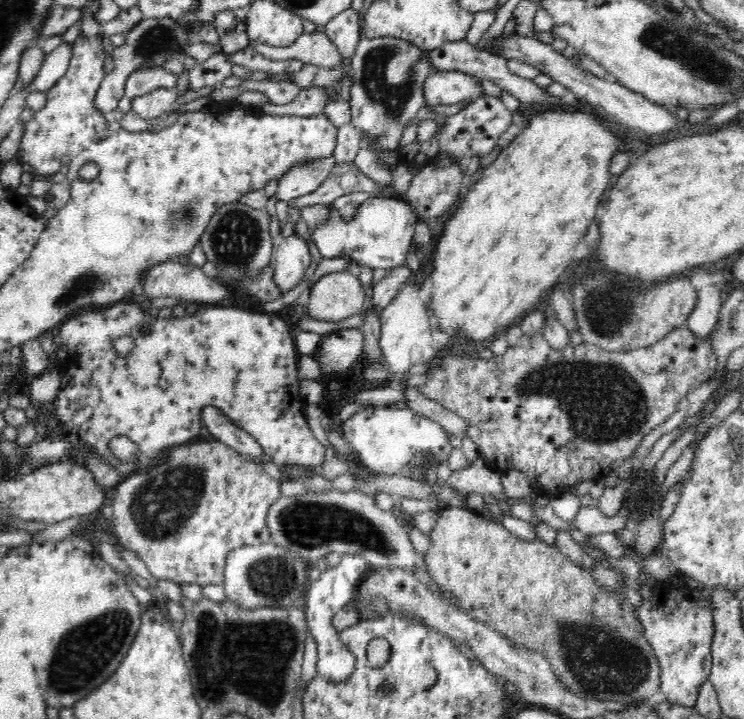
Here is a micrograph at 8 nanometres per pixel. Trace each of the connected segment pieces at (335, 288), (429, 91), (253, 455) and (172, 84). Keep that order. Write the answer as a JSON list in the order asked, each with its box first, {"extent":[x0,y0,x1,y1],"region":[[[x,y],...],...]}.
[{"extent":[307,270,365,322],"region":[[[349,270],[323,276],[309,294],[307,315],[314,320],[338,322],[364,310],[365,288]]]},{"extent":[423,71,484,107],"region":[[[436,71],[423,84],[426,107],[476,102],[484,96],[478,77],[458,71]]]},{"extent":[202,406,268,463],"region":[[[206,406],[202,410],[202,422],[216,440],[220,440],[232,450],[236,450],[240,456],[249,458],[255,463],[260,463],[264,458],[268,460],[260,443],[257,443],[256,439],[245,430],[236,426],[218,408]]]},{"extent":[124,68,178,100],"region":[[[142,68],[142,70],[133,71],[128,76],[124,85],[124,95],[132,100],[158,88],[176,89],[178,80],[178,74],[170,74],[163,68]]]}]

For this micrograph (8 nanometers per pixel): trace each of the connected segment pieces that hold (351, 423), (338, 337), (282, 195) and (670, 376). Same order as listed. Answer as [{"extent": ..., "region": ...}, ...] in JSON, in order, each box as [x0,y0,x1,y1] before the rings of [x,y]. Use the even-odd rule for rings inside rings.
[{"extent":[341,405,456,475],"region":[[[389,405],[361,409],[342,422],[341,435],[352,446],[352,450],[356,452],[359,460],[358,464],[376,475],[396,475],[401,468],[411,468],[410,460],[418,452],[425,455],[434,454],[440,462],[447,461],[448,453],[451,451],[453,444],[456,443],[452,436],[436,421],[426,418],[419,412],[414,412],[408,406],[405,409],[398,409],[396,406]]]},{"extent":[313,329,364,374],"region":[[[360,329],[336,330],[323,337],[313,355],[325,374],[341,373],[360,360],[364,350],[364,335]]]},{"extent":[275,156,337,204],"region":[[[334,156],[314,159],[311,163],[308,166],[294,166],[280,178],[275,192],[277,200],[286,200],[290,204],[292,199],[316,190],[337,166]]]},{"extent":[405,326,716,496],"region":[[[684,326],[680,329],[673,330],[670,334],[661,338],[657,343],[652,344],[647,348],[640,348],[637,352],[610,352],[601,349],[598,346],[589,345],[588,343],[581,343],[578,345],[568,344],[568,346],[556,350],[550,347],[544,338],[542,331],[536,332],[534,335],[522,335],[518,339],[518,343],[512,344],[507,348],[503,355],[496,355],[491,359],[479,359],[471,355],[469,352],[464,356],[447,354],[441,360],[440,365],[428,368],[428,378],[421,377],[418,370],[414,370],[411,374],[407,375],[405,379],[407,384],[413,388],[418,387],[424,396],[441,404],[446,410],[453,412],[456,416],[460,416],[467,424],[466,434],[471,438],[472,442],[476,444],[479,456],[486,460],[486,463],[492,468],[496,469],[500,474],[508,470],[520,470],[530,484],[540,486],[547,496],[554,495],[563,491],[570,490],[583,480],[600,481],[607,476],[610,470],[610,464],[618,458],[626,459],[634,454],[634,451],[642,438],[646,436],[653,428],[664,424],[669,417],[679,410],[684,405],[686,394],[694,388],[698,388],[704,380],[713,378],[712,375],[716,370],[715,352],[712,350],[709,338],[710,332],[706,338],[699,338],[694,336]],[[568,442],[575,443],[575,449],[568,449]]]}]

